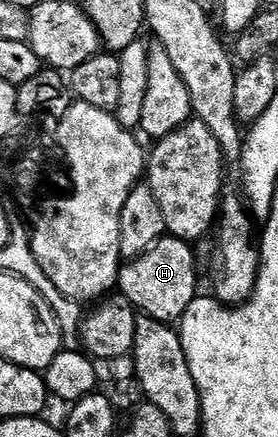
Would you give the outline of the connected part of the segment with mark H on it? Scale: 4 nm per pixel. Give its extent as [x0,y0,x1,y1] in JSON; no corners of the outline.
[117,234,199,324]

